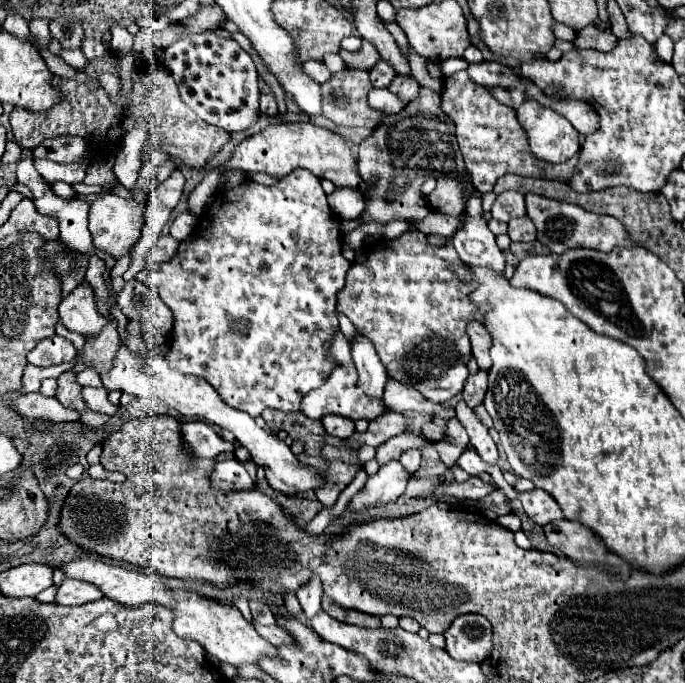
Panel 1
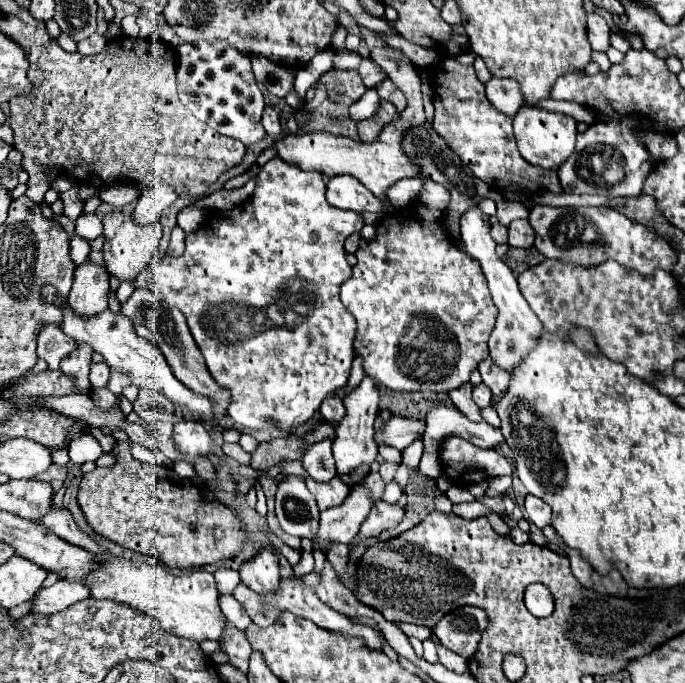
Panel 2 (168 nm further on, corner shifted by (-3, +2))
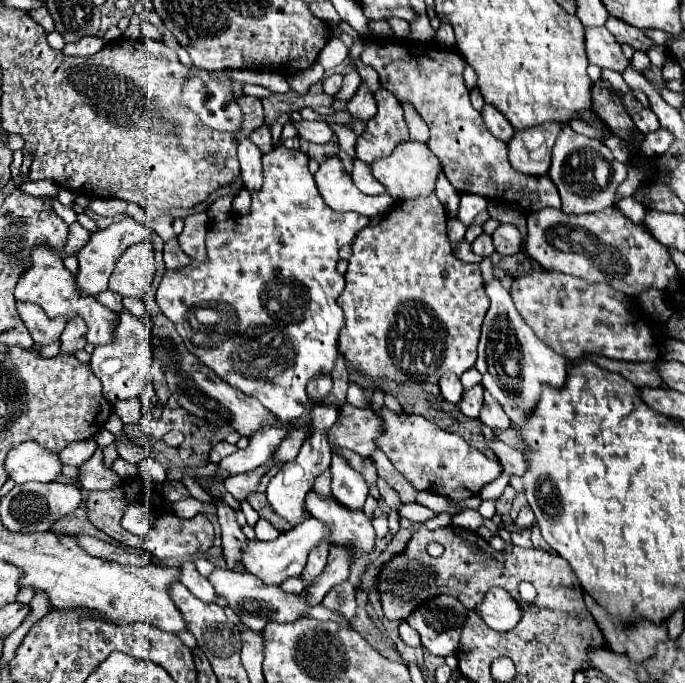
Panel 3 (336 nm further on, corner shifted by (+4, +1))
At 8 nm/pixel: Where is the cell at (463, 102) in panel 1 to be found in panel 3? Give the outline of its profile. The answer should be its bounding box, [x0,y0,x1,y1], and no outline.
[360,39,560,211]

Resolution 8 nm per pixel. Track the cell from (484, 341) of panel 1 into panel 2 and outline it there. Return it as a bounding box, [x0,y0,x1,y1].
[479,358,509,402]

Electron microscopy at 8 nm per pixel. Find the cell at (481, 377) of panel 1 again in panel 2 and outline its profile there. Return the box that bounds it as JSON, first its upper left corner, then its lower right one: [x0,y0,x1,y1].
[473,384,493,408]

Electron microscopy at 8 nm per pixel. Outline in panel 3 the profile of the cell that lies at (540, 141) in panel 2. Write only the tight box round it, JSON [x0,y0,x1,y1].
[508,123,558,175]

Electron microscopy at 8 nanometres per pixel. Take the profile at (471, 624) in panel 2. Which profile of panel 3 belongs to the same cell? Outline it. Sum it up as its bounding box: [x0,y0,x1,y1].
[406,595,466,655]

